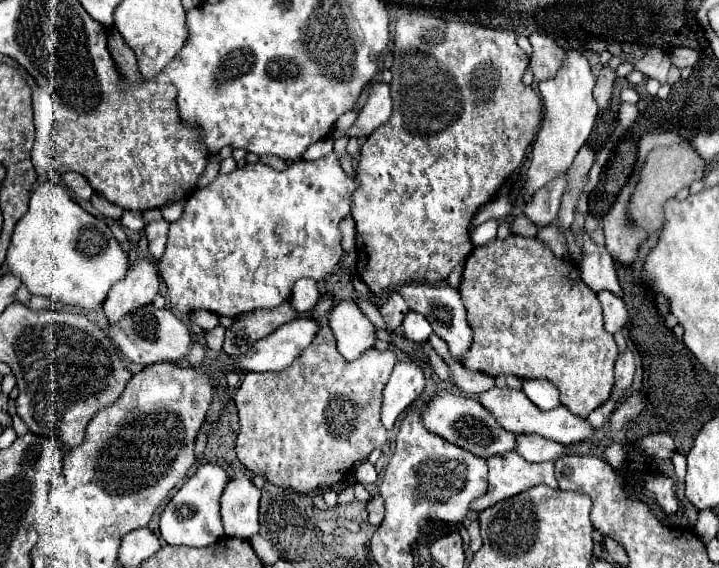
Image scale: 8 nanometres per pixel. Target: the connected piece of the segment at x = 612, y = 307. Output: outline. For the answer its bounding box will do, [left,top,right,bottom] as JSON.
[598,290,628,334]

